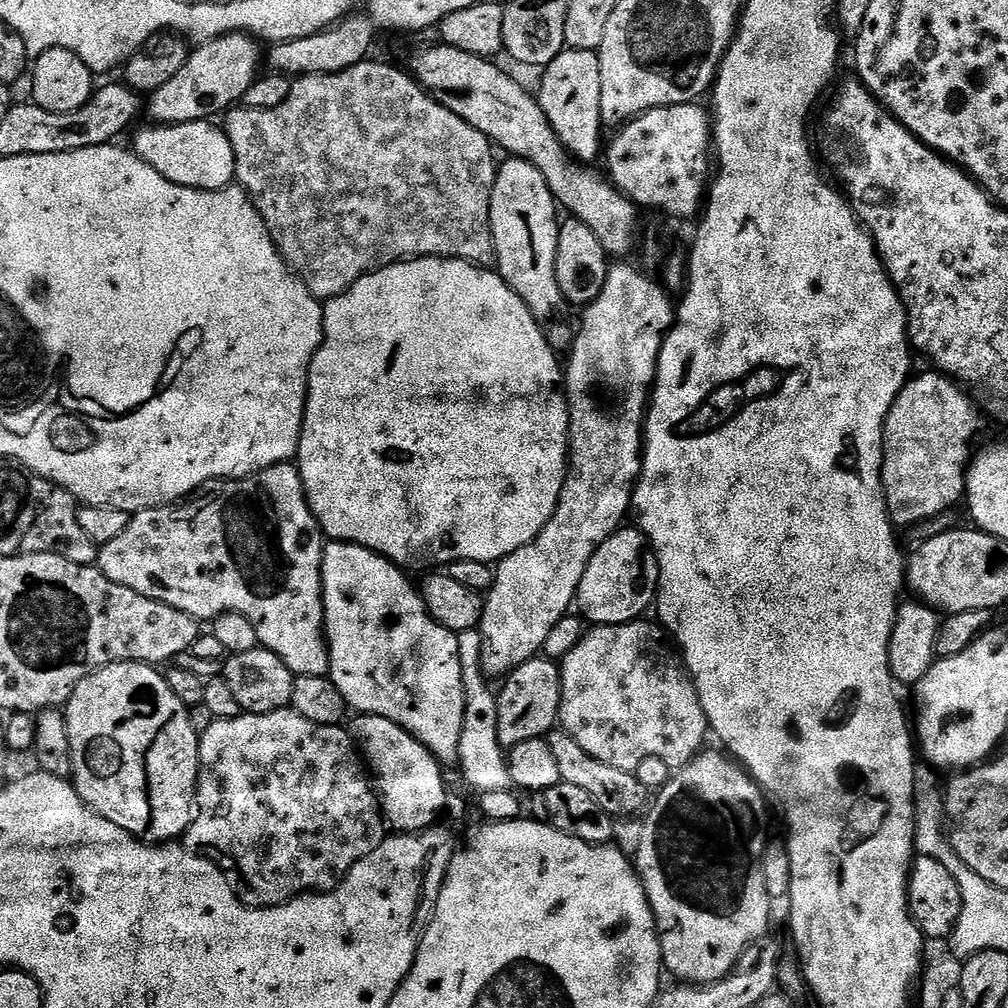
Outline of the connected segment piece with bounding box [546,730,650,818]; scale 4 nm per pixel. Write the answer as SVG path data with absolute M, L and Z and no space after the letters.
M553 730L548 733L546 739L550 750L554 753L554 758L558 761L558 774L561 781L586 790L586 794L590 794L590 798L594 798L594 802L598 802L598 806L602 806L602 810L606 810L608 816L619 818L619 816L638 815L639 817L649 807L650 792L644 788L635 772L618 770L618 766L606 766L606 762L598 762L598 758L590 758L590 754L586 754L586 750L582 750L582 746L574 742L569 732Z

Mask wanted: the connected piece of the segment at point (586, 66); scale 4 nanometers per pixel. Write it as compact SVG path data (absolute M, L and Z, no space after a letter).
M565 47L563 52L554 58L554 62L547 64L542 70L544 76L540 80L540 92L538 99L550 126L554 126L554 134L558 134L560 141L564 143L564 149L576 157L581 164L595 165L596 159L601 159L602 144L600 148L600 128L602 129L602 70L600 69L600 58L596 52L590 50L574 50Z

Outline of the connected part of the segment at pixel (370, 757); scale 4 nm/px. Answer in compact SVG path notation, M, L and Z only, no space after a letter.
M377 716L355 717L350 731L374 777L374 787L380 797L380 811L389 829L400 834L423 832L431 828L445 811L449 789L444 788L444 772L439 760L418 738L414 738L402 726L390 722L390 718Z

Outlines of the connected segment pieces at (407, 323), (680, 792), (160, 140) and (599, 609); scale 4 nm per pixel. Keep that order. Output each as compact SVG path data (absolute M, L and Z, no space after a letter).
M418 256L415 260L399 260L396 264L358 278L358 282L354 282L354 286L349 292L344 292L327 301L324 304L324 337L308 371L308 401L304 407L304 425L300 428L300 448L296 451L296 460L306 490L308 505L325 537L332 542L357 544L368 548L404 570L409 570L408 568L436 570L439 569L436 568L439 564L447 566L456 560L495 565L497 562L505 560L510 554L514 554L519 548L534 542L550 522L558 506L564 483L568 481L568 465L570 463L570 437L568 434L570 414L568 413L568 398L562 387L562 360L556 357L555 350L548 345L548 340L544 336L547 336L545 329L541 328L537 320L530 314L526 302L522 302L522 298L518 298L518 294L514 294L514 290L500 277L499 272L488 266L471 264L465 260L455 260L454 258Z
M701 751L699 756L694 757L683 768L675 769L664 788L655 793L654 799L643 817L643 820L645 819L644 829L640 832L640 841L636 844L636 856L634 855L636 870L640 874L640 880L648 895L648 901L656 919L656 930L660 933L660 949L662 950L664 967L669 973L672 971L677 976L675 978L677 981L697 986L723 980L734 971L748 949L756 941L763 940L769 935L768 923L772 920L772 907L774 907L774 901L766 890L766 878L762 874L762 858L770 843L770 837L764 833L765 793L731 755L725 754L723 751L720 751L721 753L708 751Z
M199 120L198 122L186 122L185 124L157 124L147 126L136 136L136 145L134 151L136 155L142 158L162 178L174 182L178 186L187 188L201 188L207 192L223 192L236 179L236 163L234 162L234 146L230 146L230 138L224 133L223 127L215 123Z
M621 527L620 531L606 538L598 550L594 550L594 558L590 558L586 574L582 574L575 607L589 625L628 624L631 620L641 619L647 613L644 611L647 608L649 611L656 603L656 589L660 583L656 554L639 527L628 527Z

